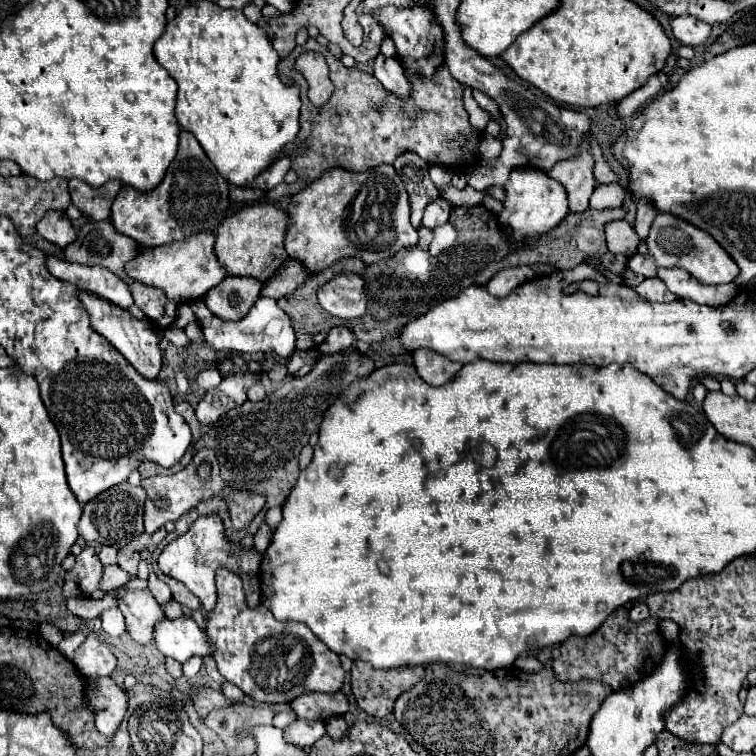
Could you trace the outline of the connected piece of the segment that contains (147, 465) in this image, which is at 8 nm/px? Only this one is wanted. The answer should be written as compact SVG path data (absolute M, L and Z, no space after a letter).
M142 461L142 465L138 467L138 471L140 471L140 475L142 475L142 477L154 477L154 475L172 475L172 473L176 473L178 469L182 469L184 465L186 465L186 461L180 461L176 467L164 469L164 467L160 467L158 463L152 463L152 461Z

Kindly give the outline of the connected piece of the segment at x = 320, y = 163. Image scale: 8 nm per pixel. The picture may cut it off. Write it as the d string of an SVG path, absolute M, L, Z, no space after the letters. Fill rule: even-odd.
M310 37L304 45L298 45L280 65L282 71L282 79L284 83L296 81L300 85L300 99L302 99L302 113L300 113L300 133L298 139L290 145L284 147L282 155L294 153L296 159L292 163L292 169L296 169L298 177L304 179L318 179L322 173L326 173L328 169L334 167L342 167L346 171L366 171L372 167L378 167L380 163L392 163L400 153L406 151L414 151L418 153L424 161L428 161L428 165L446 165L446 167L454 167L458 163L458 159L462 159L462 165L474 165L478 163L478 139L480 133L476 133L470 123L468 123L468 113L464 111L462 105L462 85L448 73L448 67L442 65L432 79L422 79L422 77L414 77L412 79L412 99L410 101L400 101L398 97L392 97L392 93L388 93L380 81L376 81L374 75L368 75L360 69L348 69L342 65L342 61L334 59L334 55L328 51L328 47L318 45L318 41L314 37ZM302 51L320 51L330 67L330 81L334 83L334 93L330 95L326 105L316 107L314 103L308 101L308 83L304 79L304 75L300 71L296 71L296 57Z

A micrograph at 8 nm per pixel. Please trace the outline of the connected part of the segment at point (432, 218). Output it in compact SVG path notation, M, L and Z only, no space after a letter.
M438 197L436 201L432 201L428 205L428 209L424 213L424 219L422 219L422 225L434 229L434 227L446 223L448 217L450 217L450 209L452 209L452 205L444 197Z

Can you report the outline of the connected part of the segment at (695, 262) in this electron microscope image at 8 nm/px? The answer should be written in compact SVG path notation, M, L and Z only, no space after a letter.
M668 213L656 215L646 243L648 243L648 251L644 255L636 253L634 257L630 257L630 263L628 263L628 267L638 275L656 277L660 267L678 267L688 271L692 277L696 277L700 283L706 283L706 285L732 283L740 275L740 267L736 265L736 261L732 261L732 257L708 233Z

